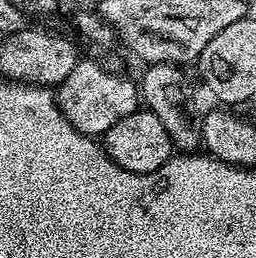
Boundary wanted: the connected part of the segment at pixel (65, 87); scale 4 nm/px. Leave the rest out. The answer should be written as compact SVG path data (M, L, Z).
M81 60L65 76L65 80L57 87L57 101L61 112L69 126L77 128L77 132L92 136L101 136L117 120L125 120L132 112L140 109L141 90L123 74L110 74L99 62Z

